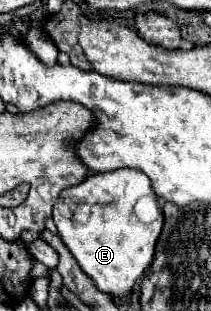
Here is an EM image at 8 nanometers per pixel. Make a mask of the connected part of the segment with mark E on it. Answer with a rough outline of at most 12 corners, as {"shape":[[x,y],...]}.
{"shape":[[140,169],[64,189],[52,219],[96,287],[126,295],[152,263],[162,215]]}

